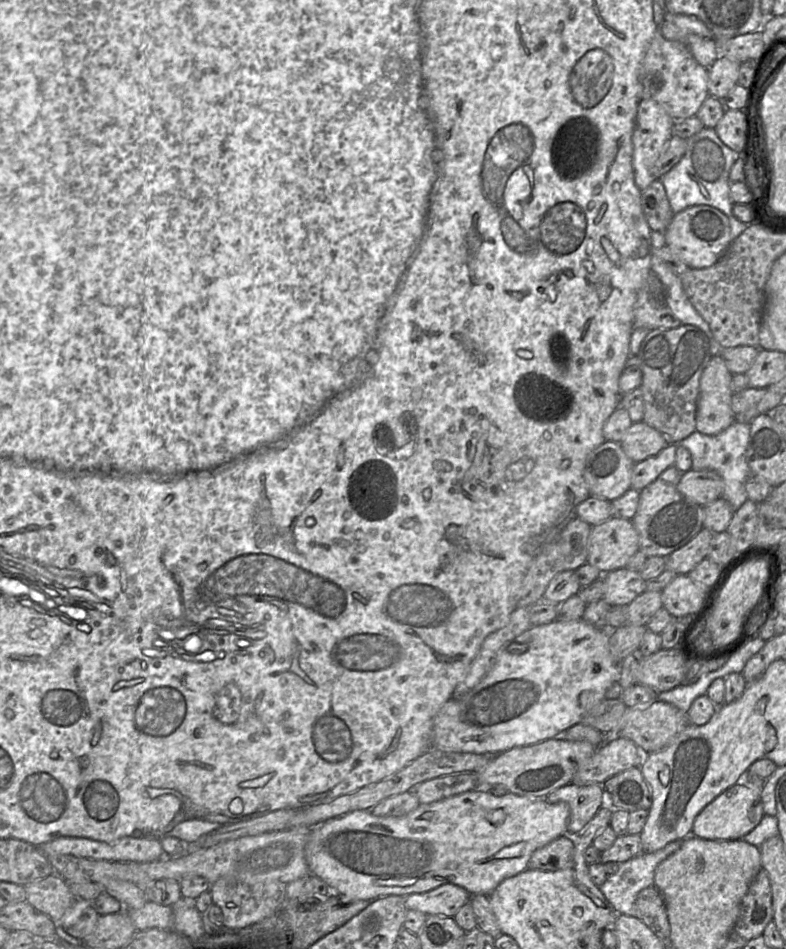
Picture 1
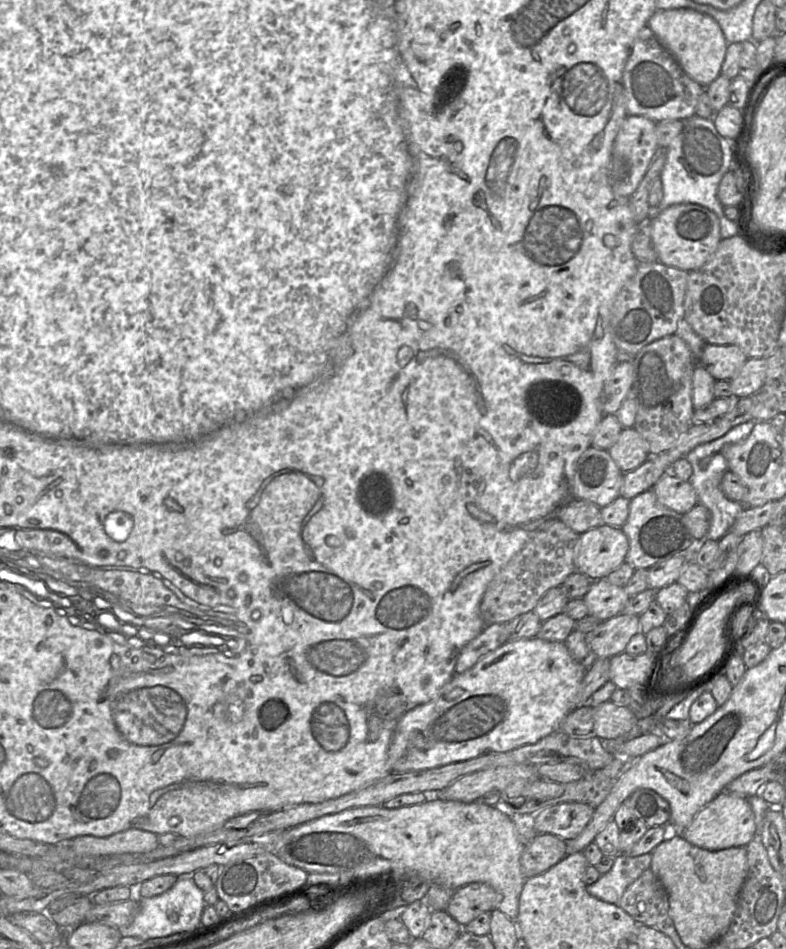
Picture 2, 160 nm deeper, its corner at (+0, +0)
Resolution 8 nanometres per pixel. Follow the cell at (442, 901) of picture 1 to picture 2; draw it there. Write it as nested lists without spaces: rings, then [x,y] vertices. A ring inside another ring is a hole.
[[[473,882],[456,889],[446,912],[462,927],[479,914],[497,909],[502,896],[490,885]]]

